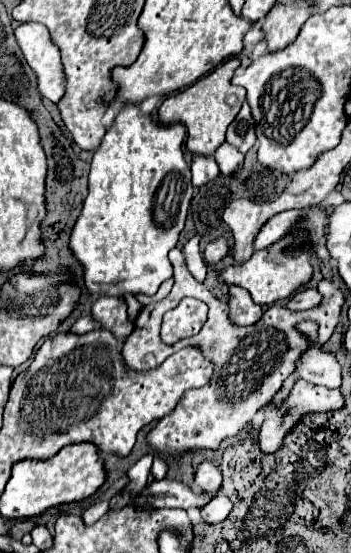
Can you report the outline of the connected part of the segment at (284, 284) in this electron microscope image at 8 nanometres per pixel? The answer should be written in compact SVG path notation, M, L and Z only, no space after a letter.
M308 209L304 221L296 225L296 231L292 231L282 243L270 249L254 251L254 255L240 265L232 263L222 267L218 271L218 279L228 287L236 285L246 289L252 295L254 303L260 303L260 305L266 305L266 303L270 305L290 297L300 285L308 283L312 277L310 255L318 243L326 241L326 217L328 217L328 209Z

